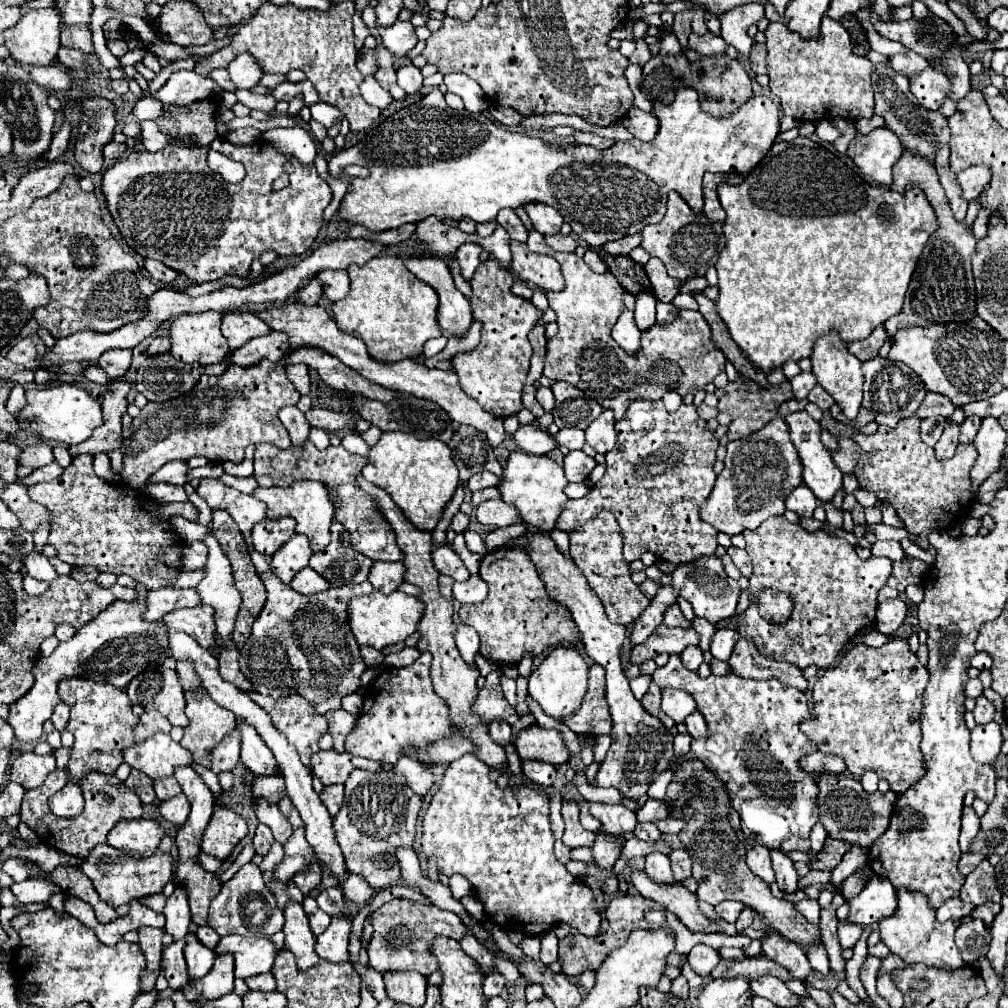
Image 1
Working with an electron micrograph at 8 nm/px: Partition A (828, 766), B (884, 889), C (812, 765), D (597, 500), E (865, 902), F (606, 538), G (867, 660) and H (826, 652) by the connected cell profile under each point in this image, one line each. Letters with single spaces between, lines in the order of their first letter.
A C
B E
D
F
G
H

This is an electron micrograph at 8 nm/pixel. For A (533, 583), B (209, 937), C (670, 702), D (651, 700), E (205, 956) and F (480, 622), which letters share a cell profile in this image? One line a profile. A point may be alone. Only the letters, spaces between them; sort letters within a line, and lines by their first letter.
A F
B
C
D
E

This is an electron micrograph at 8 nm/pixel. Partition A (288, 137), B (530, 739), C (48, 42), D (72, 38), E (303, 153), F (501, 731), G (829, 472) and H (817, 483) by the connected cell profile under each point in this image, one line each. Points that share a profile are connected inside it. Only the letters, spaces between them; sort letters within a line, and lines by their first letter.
A E
B
C
D
F
G H

